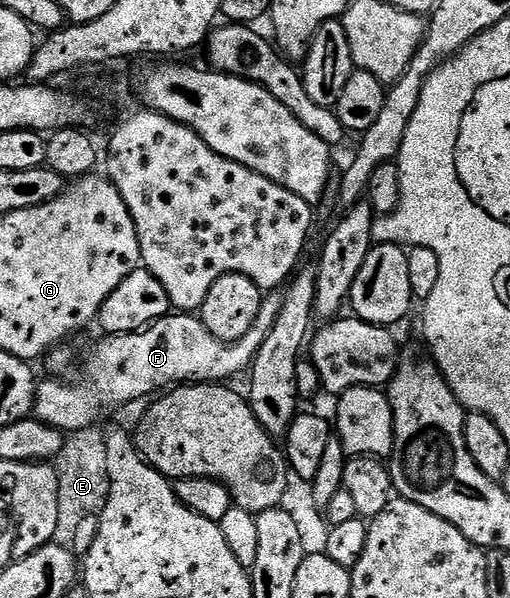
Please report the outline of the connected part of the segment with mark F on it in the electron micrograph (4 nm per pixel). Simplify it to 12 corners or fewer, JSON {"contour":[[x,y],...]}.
{"contour":[[282,296],[226,342],[195,315],[104,336],[34,416],[70,435],[176,383],[250,370]]}

